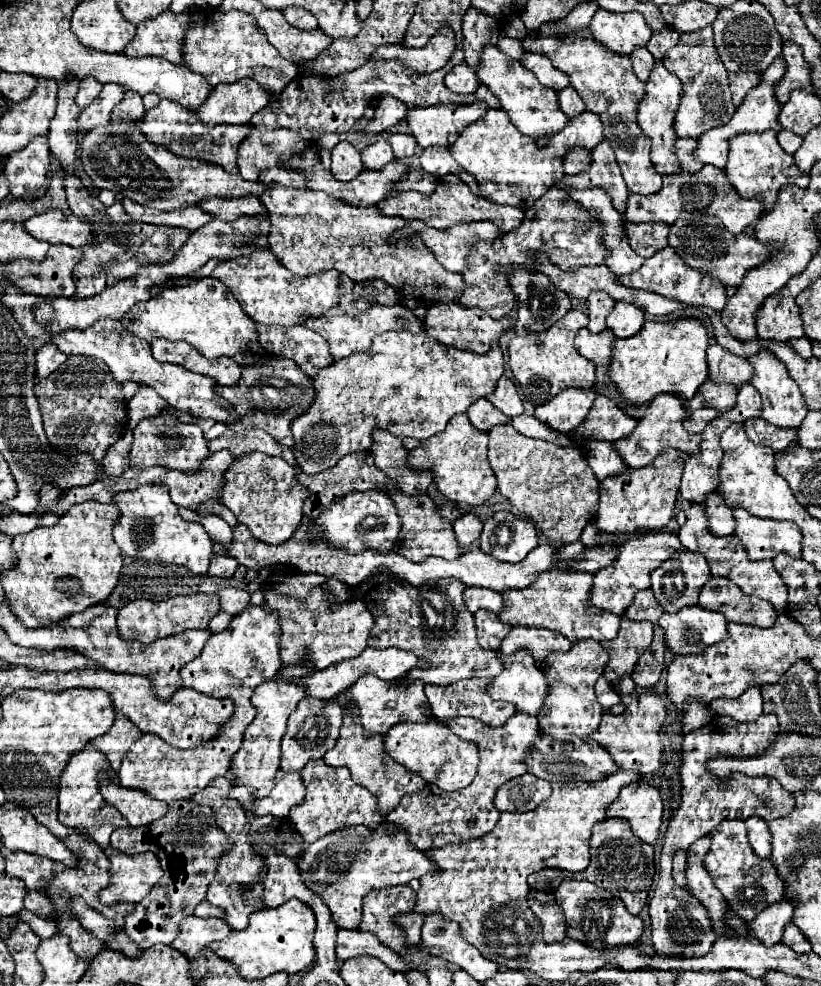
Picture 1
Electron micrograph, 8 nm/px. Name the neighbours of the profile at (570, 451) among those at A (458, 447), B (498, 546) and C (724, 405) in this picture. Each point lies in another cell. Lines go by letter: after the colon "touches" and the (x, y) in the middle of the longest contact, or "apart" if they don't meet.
A: touches (489, 462)
B: touches (528, 520)
C: apart

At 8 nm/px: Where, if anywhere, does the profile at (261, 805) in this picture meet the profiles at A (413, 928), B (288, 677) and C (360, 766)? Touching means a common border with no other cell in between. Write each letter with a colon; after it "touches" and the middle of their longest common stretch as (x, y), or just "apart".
A: apart
B: touches (250, 787)
C: apart

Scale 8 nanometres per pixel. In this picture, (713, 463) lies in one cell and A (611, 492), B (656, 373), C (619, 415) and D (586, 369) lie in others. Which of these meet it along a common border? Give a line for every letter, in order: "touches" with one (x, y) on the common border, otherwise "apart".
A: touches (681, 476)
B: apart
C: apart
D: apart

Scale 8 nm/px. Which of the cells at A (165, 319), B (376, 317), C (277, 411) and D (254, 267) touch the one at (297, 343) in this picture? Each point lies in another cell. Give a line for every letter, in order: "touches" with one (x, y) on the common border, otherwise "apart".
A: touches (259, 341)
B: touches (322, 338)
C: touches (293, 361)
D: touches (280, 325)

